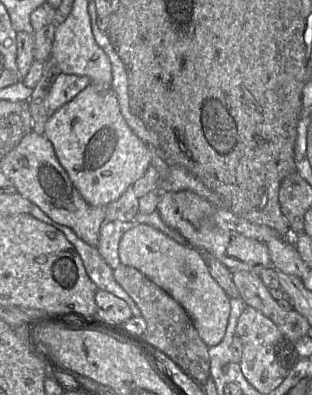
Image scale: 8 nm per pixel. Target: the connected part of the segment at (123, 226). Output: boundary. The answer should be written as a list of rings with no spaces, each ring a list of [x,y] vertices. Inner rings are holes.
[[[135,220],[112,221],[102,224],[96,248],[104,261],[112,269],[117,268],[121,264],[118,248],[122,235],[136,225],[137,223]]]

